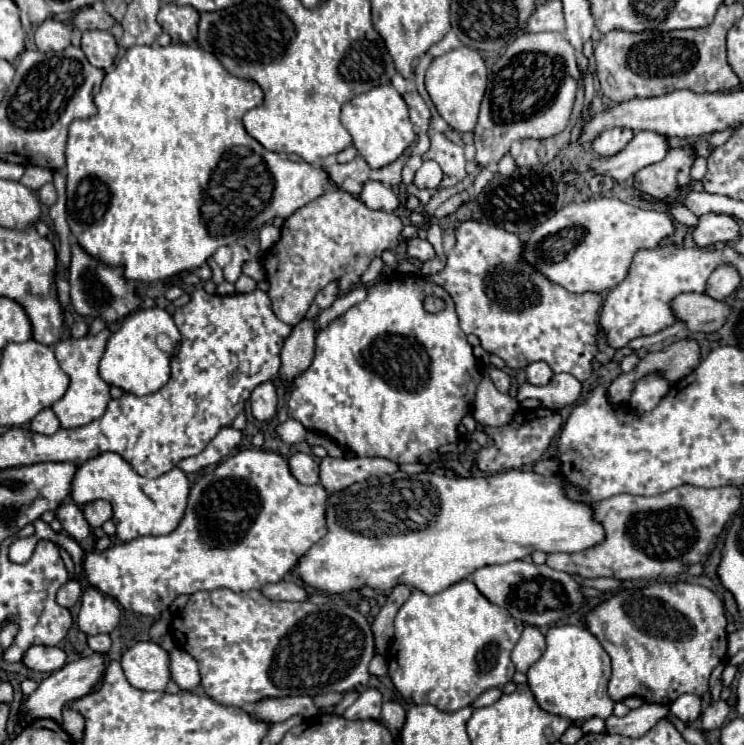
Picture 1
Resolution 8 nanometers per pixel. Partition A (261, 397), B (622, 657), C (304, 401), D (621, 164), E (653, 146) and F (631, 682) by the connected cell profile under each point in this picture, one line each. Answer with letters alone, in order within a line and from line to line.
A
B F
C
D E

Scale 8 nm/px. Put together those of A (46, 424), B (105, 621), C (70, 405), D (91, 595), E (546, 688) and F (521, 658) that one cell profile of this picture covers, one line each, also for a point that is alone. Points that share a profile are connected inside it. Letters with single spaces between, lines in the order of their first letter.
A
B D
C
E
F

